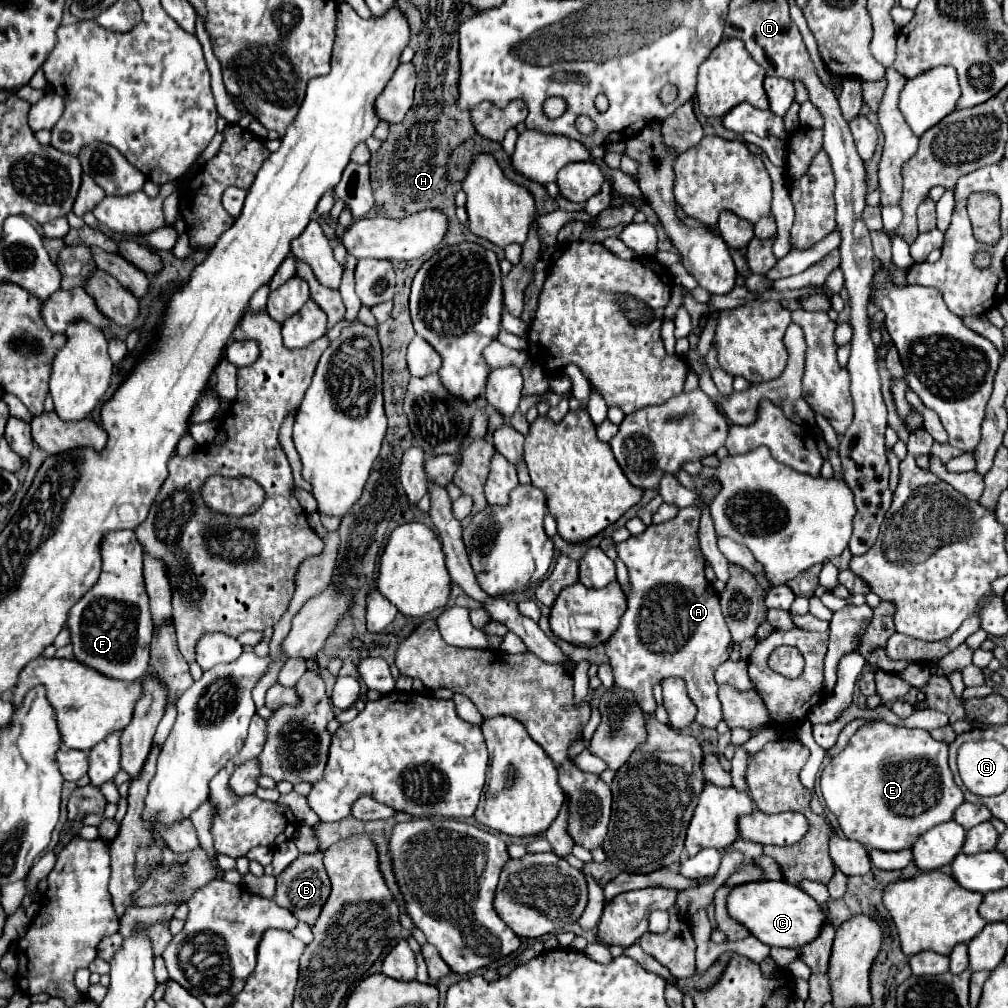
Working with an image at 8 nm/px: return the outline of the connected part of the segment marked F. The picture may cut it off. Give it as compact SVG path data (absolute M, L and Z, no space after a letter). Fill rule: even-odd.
M112 531L104 537L100 553L100 579L68 613L66 625L72 633L74 657L104 675L134 681L144 677L148 669L148 647L154 629L144 589L142 545L136 541L134 531Z

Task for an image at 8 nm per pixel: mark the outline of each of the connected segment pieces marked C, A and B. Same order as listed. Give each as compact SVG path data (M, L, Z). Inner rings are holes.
M752 881L734 887L728 895L728 915L762 943L790 949L800 949L812 941L826 919L826 911L812 897L786 881Z
M698 505L680 509L678 517L674 517L672 521L650 525L644 533L616 545L618 557L628 567L632 591L628 597L628 609L622 615L616 633L610 637L610 641L606 641L604 649L610 659L616 685L632 691L645 713L654 716L657 704L652 687L656 683L662 683L668 677L682 677L686 681L686 687L692 695L694 705L698 707L696 723L700 723L702 727L716 729L716 725L722 719L722 711L720 711L720 701L716 697L718 685L714 681L714 671L718 665L722 665L728 659L730 655L728 649L732 641L730 641L726 621L720 613L718 593L714 591L712 583L704 577L706 563L704 563L704 555L700 551L700 541L698 541L700 515L702 515L702 509Z
M322 851L316 853L302 853L296 861L292 861L278 877L276 877L276 895L274 901L288 909L298 921L314 925L322 913L324 903L330 895L330 879L322 865Z

